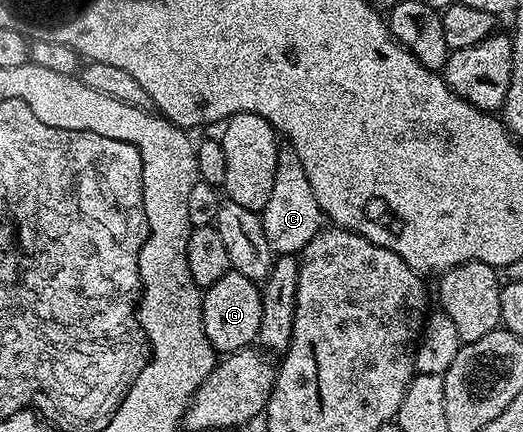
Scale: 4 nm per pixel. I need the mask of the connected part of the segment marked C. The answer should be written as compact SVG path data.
M286 150L278 155L277 169L273 178L273 189L265 200L265 209L260 209L259 212L261 225L267 234L267 242L274 253L300 253L300 248L308 249L322 235L321 223L326 223L327 217L311 190L296 152Z

